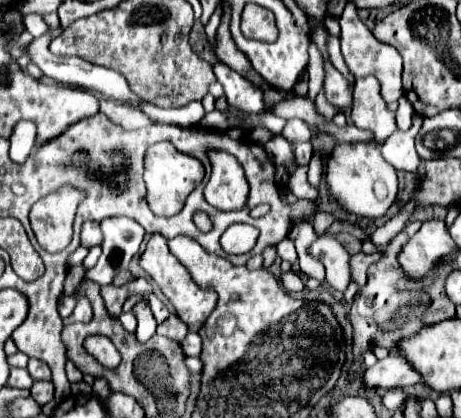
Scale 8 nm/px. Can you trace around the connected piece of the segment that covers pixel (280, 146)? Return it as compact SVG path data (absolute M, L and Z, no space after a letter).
M274 135L266 145L264 149L268 151L268 155L274 159L274 161L292 161L292 145L282 137L282 135Z

